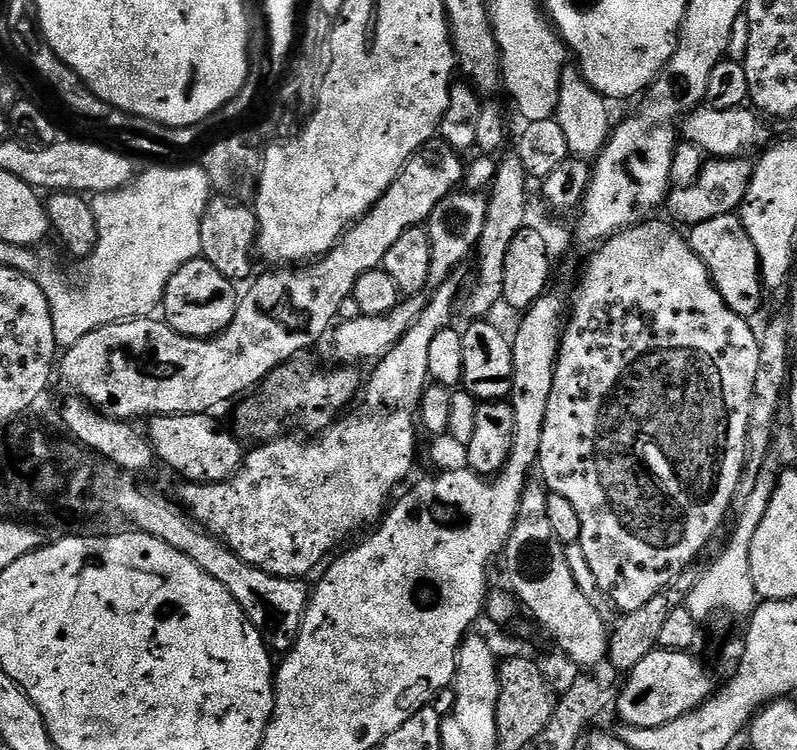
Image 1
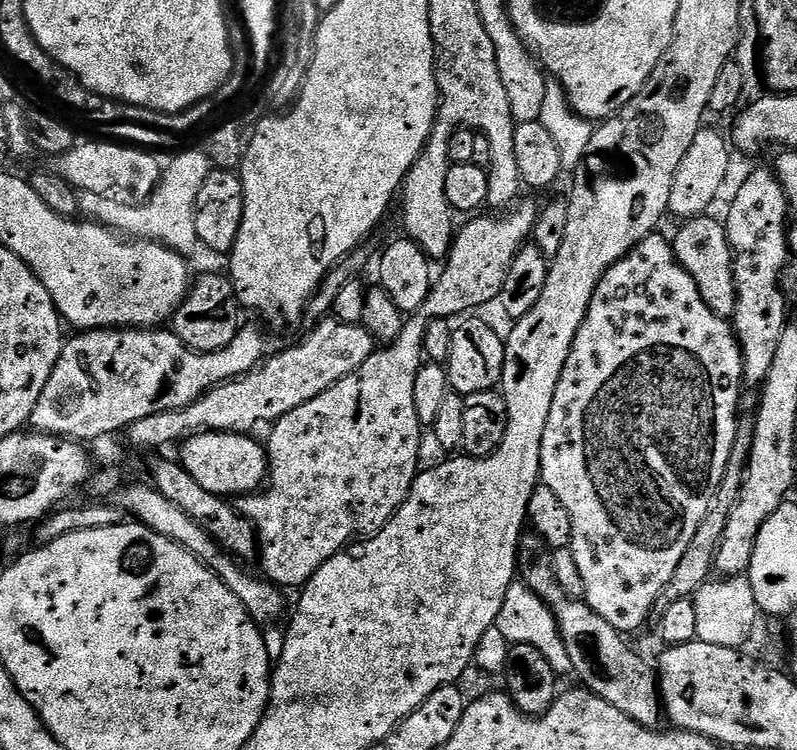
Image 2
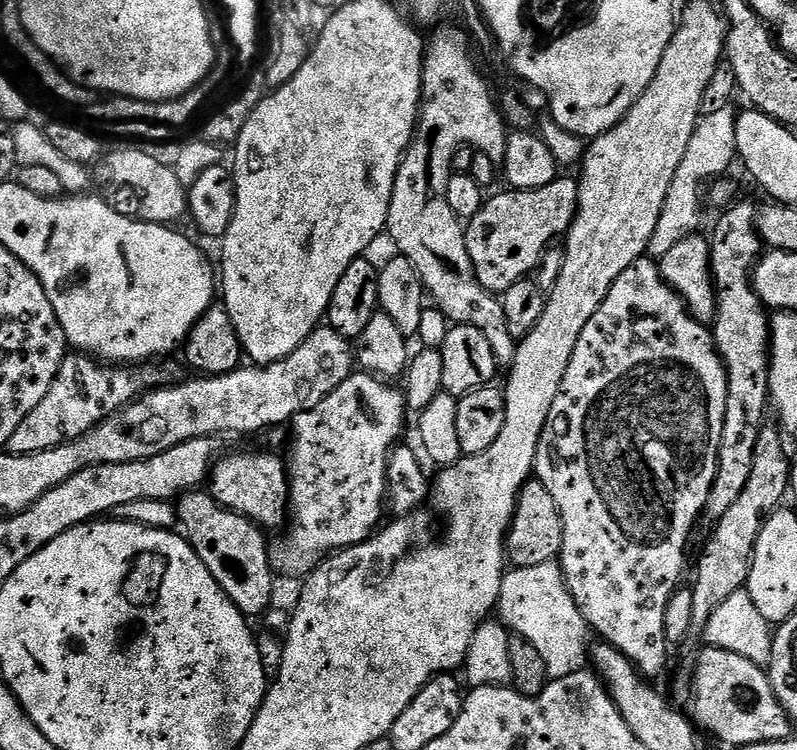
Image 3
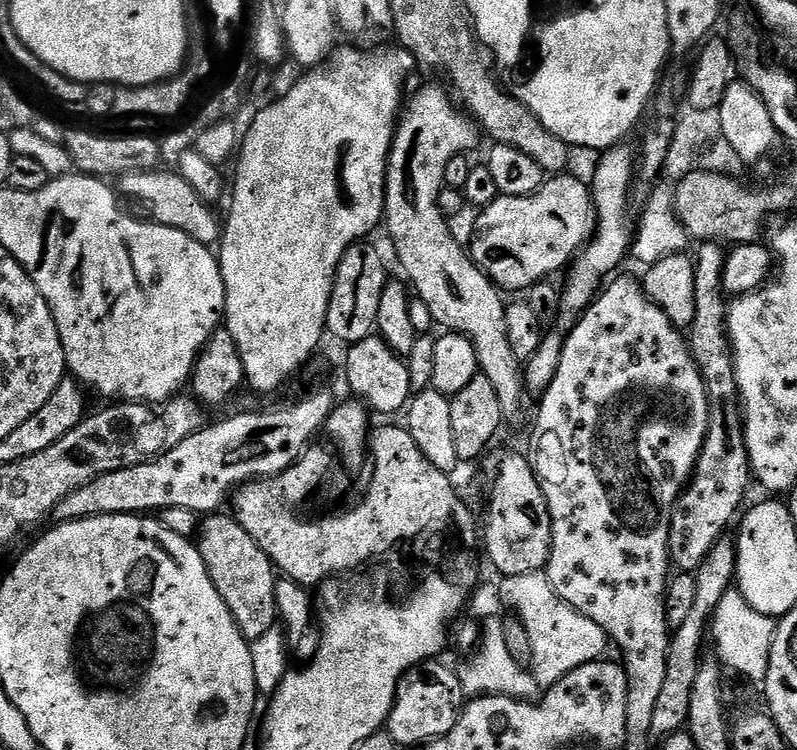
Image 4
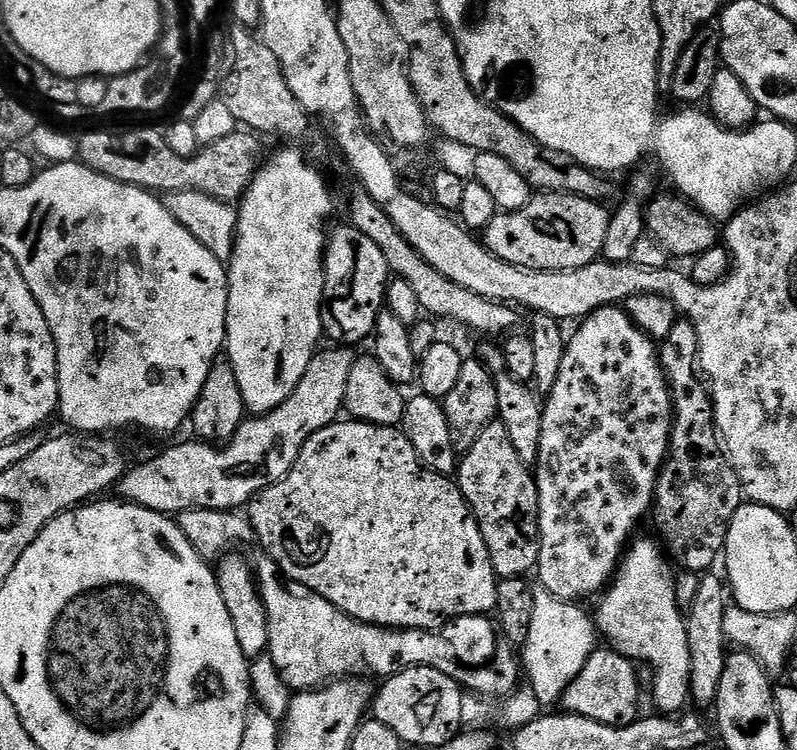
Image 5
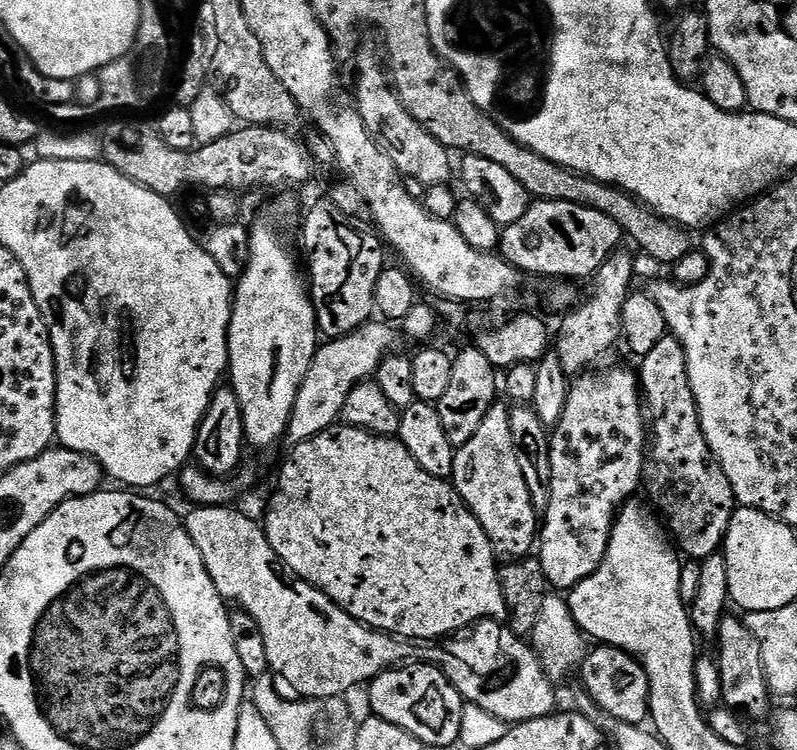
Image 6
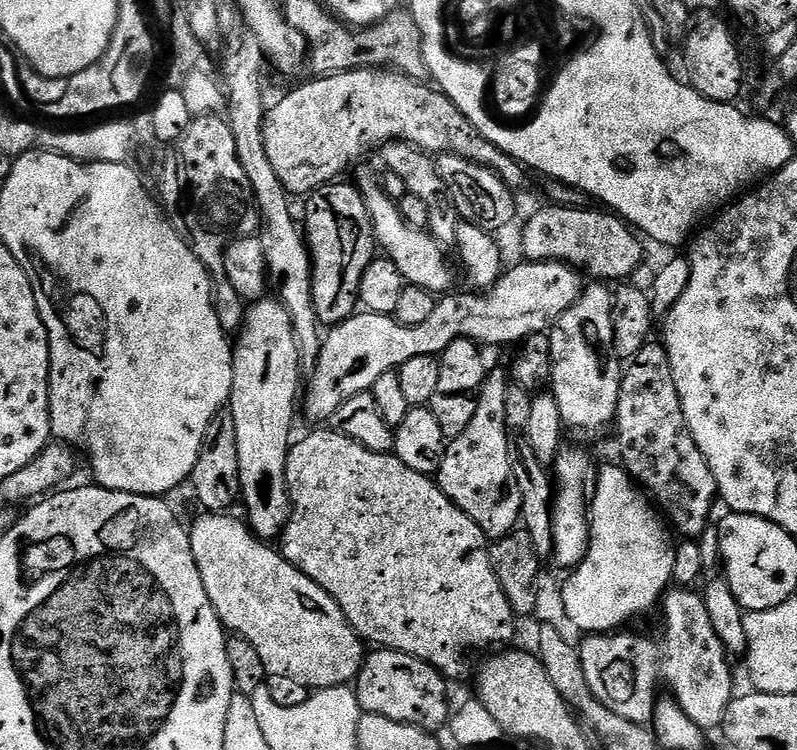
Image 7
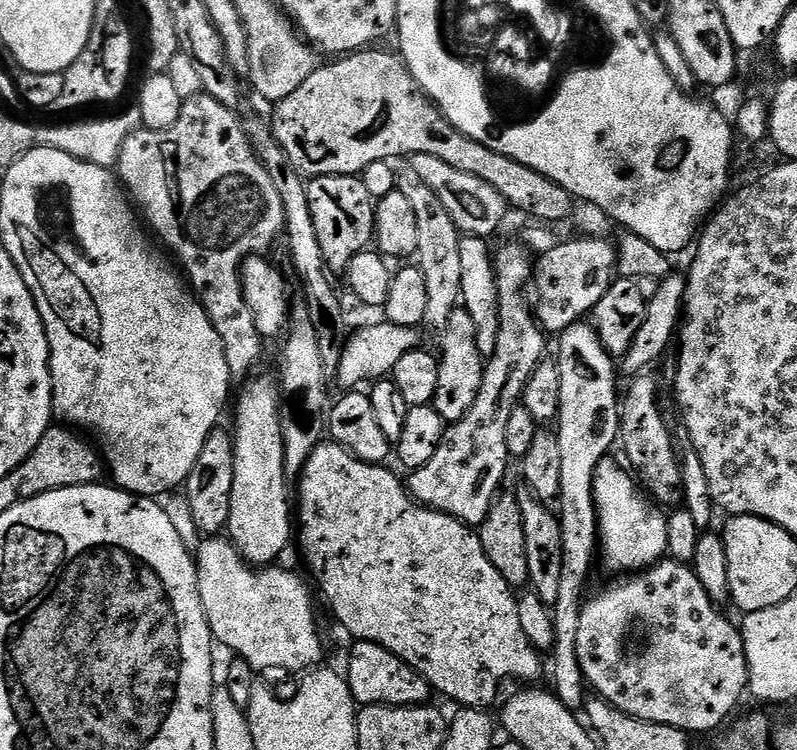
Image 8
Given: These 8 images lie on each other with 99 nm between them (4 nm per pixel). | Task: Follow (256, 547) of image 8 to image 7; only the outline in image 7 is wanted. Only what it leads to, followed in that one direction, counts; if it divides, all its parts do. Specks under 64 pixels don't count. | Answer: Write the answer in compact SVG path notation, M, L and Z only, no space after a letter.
M276 298L264 299L257 299L245 311L244 323L234 340L230 411L234 418L234 430L238 433L238 478L240 500L244 504L243 515L255 536L272 542L283 533L292 513L286 462L288 449L294 440L292 419L298 416L302 357L286 306Z

